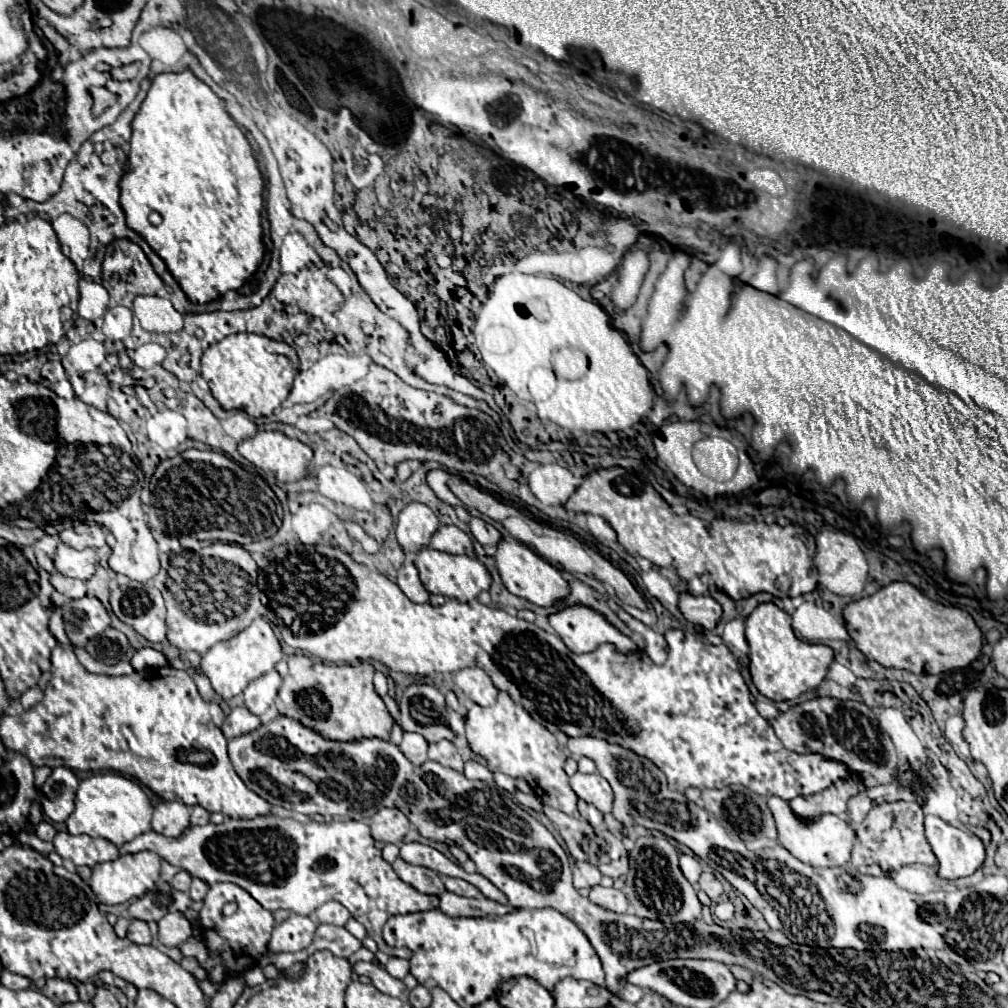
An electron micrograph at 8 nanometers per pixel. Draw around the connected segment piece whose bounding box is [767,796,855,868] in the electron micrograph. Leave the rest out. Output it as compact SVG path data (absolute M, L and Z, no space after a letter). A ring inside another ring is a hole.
M771 796L767 800L767 806L775 818L775 826L777 826L777 840L783 848L787 848L797 860L801 860L803 864L809 864L813 868L833 868L833 866L845 866L851 860L851 848L853 848L853 840L855 840L855 832L851 828L851 824L841 818L841 816L833 816L833 814L823 814L817 822L805 824L801 822L789 808L789 804L777 796Z

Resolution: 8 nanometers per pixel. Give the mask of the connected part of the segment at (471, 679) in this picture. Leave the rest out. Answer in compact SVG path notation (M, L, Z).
M463 668L453 676L453 682L479 706L493 706L499 690L481 668Z

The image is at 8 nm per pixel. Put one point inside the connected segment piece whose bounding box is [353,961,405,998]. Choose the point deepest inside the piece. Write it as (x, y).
(380, 978)

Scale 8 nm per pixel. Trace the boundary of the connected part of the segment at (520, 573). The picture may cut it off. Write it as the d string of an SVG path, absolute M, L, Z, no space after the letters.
M503 538L497 546L497 552L495 552L495 562L497 562L497 568L499 568L499 574L501 574L501 580L503 584L507 586L507 590L519 598L525 598L529 600L531 604L535 606L555 606L559 600L567 598L569 596L569 584L567 580L563 578L563 574L551 566L547 560L543 560L539 554L531 552L527 546L523 546L521 542L513 540L513 538Z

